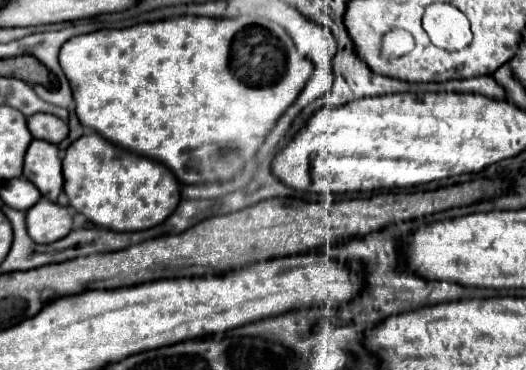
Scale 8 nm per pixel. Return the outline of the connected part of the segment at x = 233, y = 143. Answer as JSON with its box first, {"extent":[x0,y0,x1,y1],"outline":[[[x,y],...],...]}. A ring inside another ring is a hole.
{"extent":[59,16,313,184],"outline":[[[179,16],[179,18],[159,20],[159,22],[135,24],[131,28],[123,28],[123,30],[97,30],[91,34],[75,36],[69,42],[65,42],[65,46],[61,46],[59,62],[61,62],[61,68],[67,76],[67,80],[69,80],[69,86],[73,90],[79,122],[85,126],[91,126],[93,130],[97,130],[101,136],[105,136],[109,142],[113,142],[119,148],[125,148],[125,150],[131,150],[139,156],[161,162],[177,176],[177,180],[181,184],[203,184],[203,182],[231,180],[253,158],[253,154],[259,150],[265,136],[273,128],[275,120],[291,106],[291,102],[297,98],[297,94],[301,92],[301,88],[305,86],[305,82],[313,74],[311,60],[299,56],[289,34],[279,24],[269,22],[267,18],[259,18],[259,16],[241,16],[241,18],[233,18],[233,20]]]}

